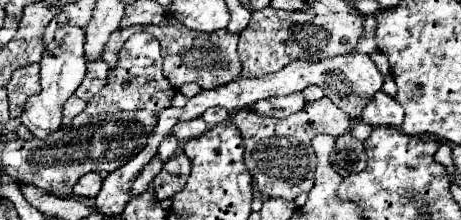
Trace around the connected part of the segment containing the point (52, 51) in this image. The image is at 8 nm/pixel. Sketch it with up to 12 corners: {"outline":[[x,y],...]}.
{"outline":[[66,26],[44,48],[42,90],[22,106],[36,138],[60,128],[86,72],[84,30]]}

